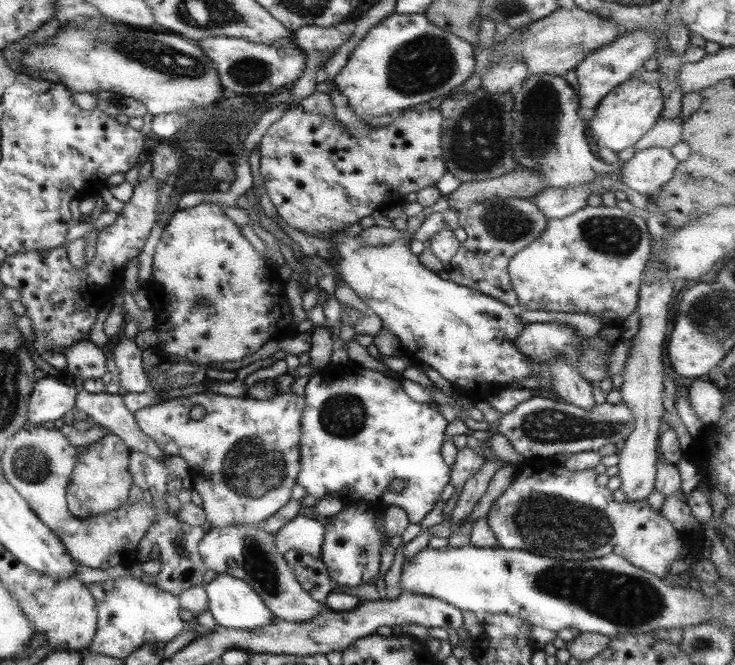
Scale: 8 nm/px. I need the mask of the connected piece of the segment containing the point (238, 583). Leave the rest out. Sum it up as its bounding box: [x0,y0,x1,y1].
[204,574,273,631]

